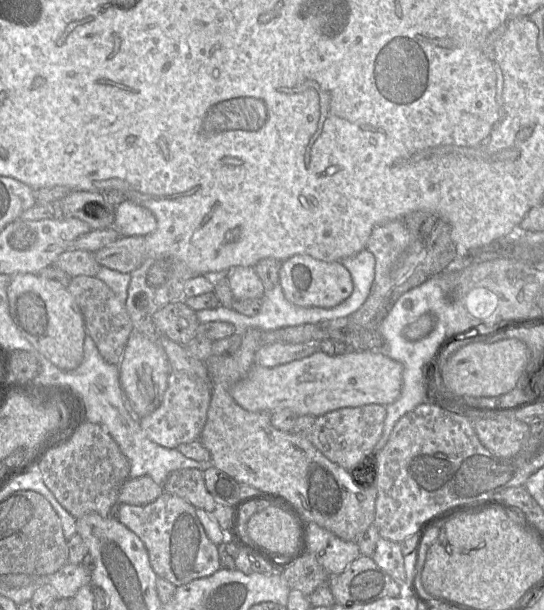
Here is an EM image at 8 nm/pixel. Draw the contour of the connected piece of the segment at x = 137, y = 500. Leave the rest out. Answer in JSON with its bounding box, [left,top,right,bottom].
[118,476,163,506]

